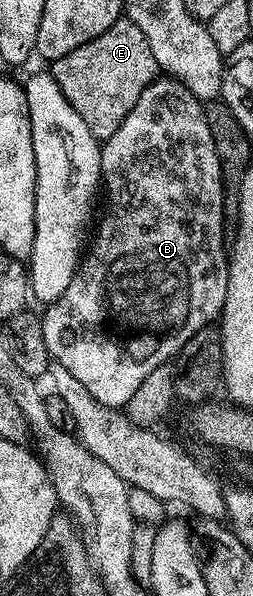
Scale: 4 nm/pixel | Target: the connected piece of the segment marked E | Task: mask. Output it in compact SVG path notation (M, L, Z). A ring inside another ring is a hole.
M127 18L116 20L106 34L98 34L98 38L86 42L86 46L78 46L78 50L70 50L70 54L51 61L50 71L62 94L66 94L66 102L82 114L82 122L90 126L90 134L101 142L118 130L126 114L134 110L134 102L142 98L142 90L158 76L146 37Z

